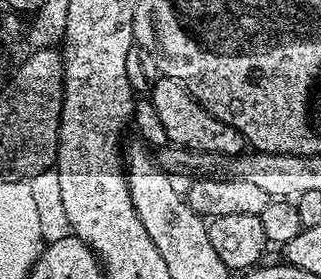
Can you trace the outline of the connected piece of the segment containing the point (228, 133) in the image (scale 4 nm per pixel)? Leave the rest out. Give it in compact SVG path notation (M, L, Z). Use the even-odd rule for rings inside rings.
M161 76L154 84L150 99L159 119L162 120L171 145L225 156L239 155L245 149L244 137L233 126L218 120L210 112L206 112L206 108L199 106L189 90L178 80Z

